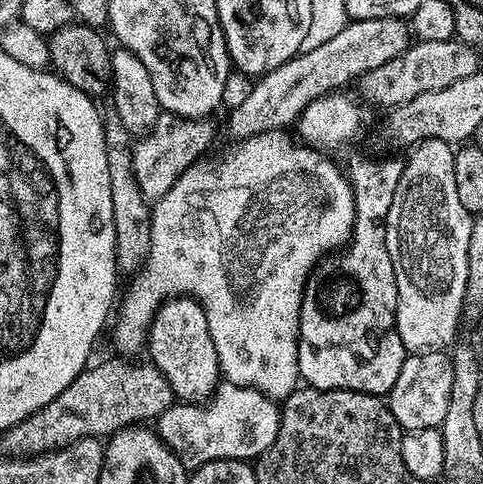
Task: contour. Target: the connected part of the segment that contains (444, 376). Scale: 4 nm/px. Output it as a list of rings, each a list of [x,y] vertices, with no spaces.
[[[439,350],[409,353],[402,364],[402,372],[398,372],[398,380],[394,380],[394,388],[386,395],[390,412],[401,431],[439,428],[446,420],[453,384],[452,359],[447,353]]]

